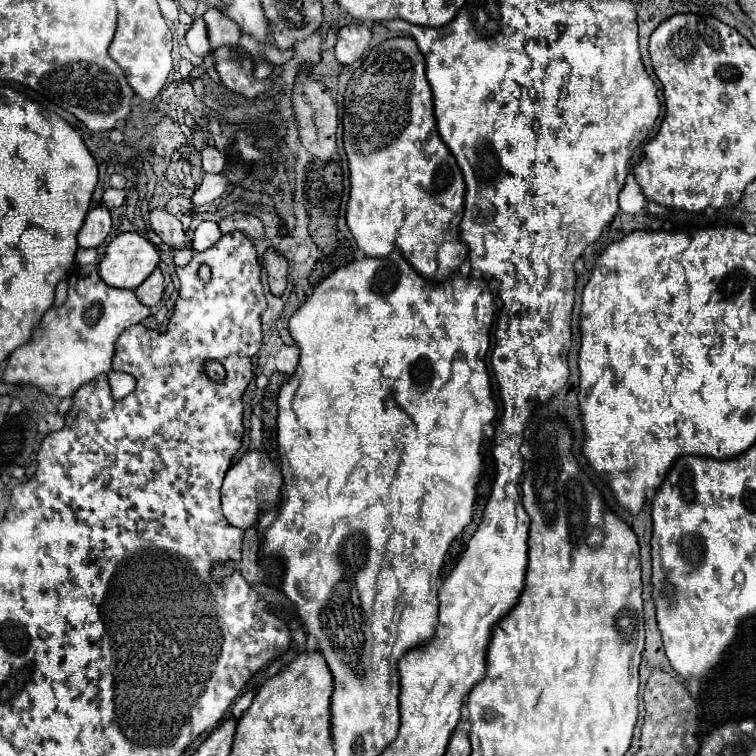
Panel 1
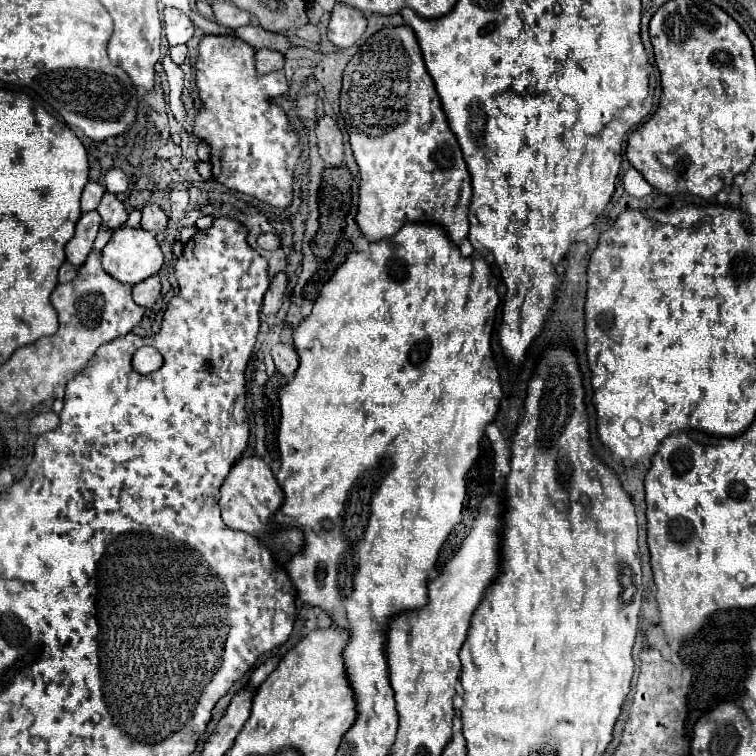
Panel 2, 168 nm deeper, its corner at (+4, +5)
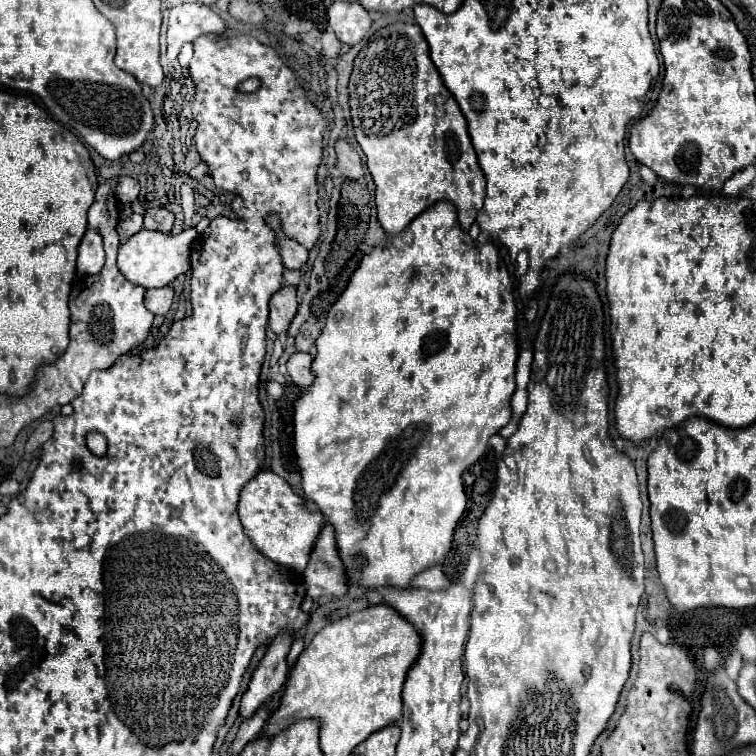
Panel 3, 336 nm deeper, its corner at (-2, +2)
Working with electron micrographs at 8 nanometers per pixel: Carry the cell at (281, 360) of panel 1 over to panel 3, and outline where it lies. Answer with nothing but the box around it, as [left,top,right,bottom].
[287,353,315,389]

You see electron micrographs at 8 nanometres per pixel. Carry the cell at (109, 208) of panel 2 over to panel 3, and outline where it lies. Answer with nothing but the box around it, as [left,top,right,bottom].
[117,215,143,241]

